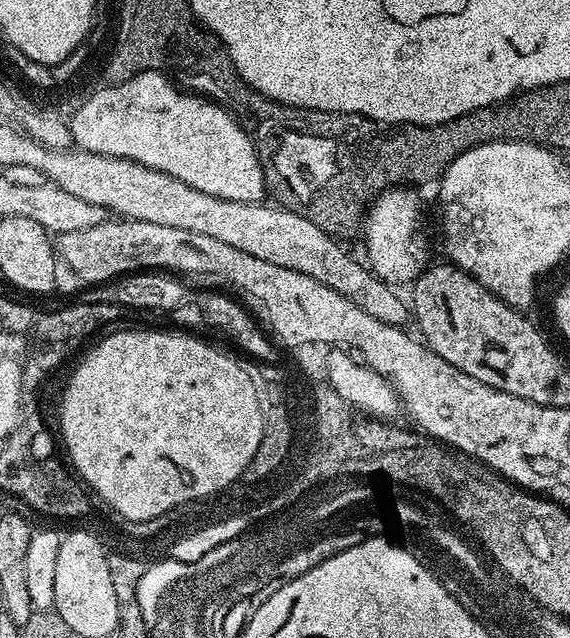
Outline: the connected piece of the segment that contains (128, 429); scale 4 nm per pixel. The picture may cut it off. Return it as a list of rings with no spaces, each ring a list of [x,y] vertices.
[[[120,330],[117,334],[108,334],[76,367],[60,394],[60,434],[64,437],[64,446],[68,449],[71,469],[82,479],[83,485],[95,497],[100,497],[108,505],[109,511],[120,510],[122,519],[128,516],[150,516],[158,513],[158,508],[172,506],[174,500],[200,496],[207,490],[217,490],[229,476],[238,473],[238,467],[244,461],[252,460],[254,452],[262,444],[262,425],[260,409],[255,401],[253,385],[239,367],[235,357],[227,358],[220,350],[191,338],[188,334],[171,334],[168,330]]]

